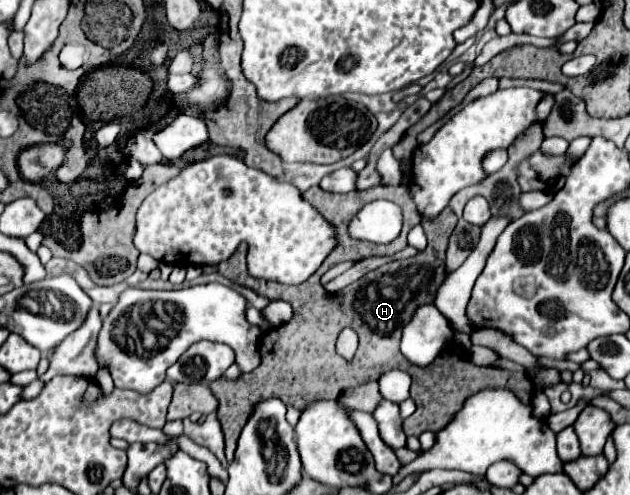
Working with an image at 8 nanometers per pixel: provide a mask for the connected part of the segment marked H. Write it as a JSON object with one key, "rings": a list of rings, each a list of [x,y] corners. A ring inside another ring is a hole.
{"rings":[[[311,187],[303,193],[303,199],[307,203],[311,203],[335,227],[335,235],[337,235],[337,245],[327,255],[327,261],[323,261],[323,265],[303,285],[279,285],[273,281],[255,279],[255,277],[251,279],[247,273],[247,263],[245,263],[245,253],[243,253],[243,251],[247,251],[247,243],[241,243],[237,247],[239,253],[235,251],[231,255],[231,259],[219,263],[219,273],[225,275],[227,279],[231,279],[239,285],[253,287],[259,295],[269,297],[273,301],[277,301],[277,299],[289,301],[295,309],[295,317],[291,319],[291,323],[281,325],[281,327],[273,329],[273,335],[269,331],[263,337],[263,345],[271,345],[273,351],[269,355],[263,355],[263,363],[259,369],[255,369],[253,373],[241,375],[237,381],[221,377],[221,379],[209,383],[211,393],[219,401],[217,419],[223,427],[223,433],[225,433],[227,461],[233,461],[233,453],[237,449],[237,439],[241,435],[241,429],[247,423],[247,417],[251,415],[253,405],[257,401],[269,399],[269,397],[279,397],[283,403],[293,405],[297,409],[303,409],[307,405],[307,401],[337,399],[343,389],[355,387],[355,385],[365,383],[369,379],[379,379],[379,375],[389,371],[389,369],[401,369],[413,377],[411,397],[417,403],[417,411],[403,420],[402,427],[407,436],[419,437],[423,431],[439,431],[451,421],[451,417],[447,417],[447,385],[459,385],[459,409],[471,393],[477,393],[477,391],[487,389],[487,387],[503,387],[503,385],[509,385],[509,389],[515,391],[523,403],[531,401],[535,387],[533,387],[533,381],[529,379],[529,375],[525,375],[525,371],[507,371],[507,369],[499,369],[499,367],[479,367],[479,365],[467,361],[463,357],[463,351],[457,345],[455,345],[455,351],[453,351],[453,345],[447,347],[443,351],[443,355],[439,355],[427,367],[417,367],[417,365],[409,363],[399,351],[403,327],[411,321],[411,317],[419,305],[435,301],[437,289],[441,287],[441,283],[447,277],[445,251],[447,251],[449,235],[453,233],[453,229],[457,225],[457,215],[449,207],[441,211],[437,221],[421,223],[423,229],[429,233],[429,245],[425,251],[417,253],[411,259],[399,259],[399,261],[391,261],[387,265],[381,265],[379,269],[375,269],[373,273],[367,273],[357,283],[345,287],[341,291],[341,299],[339,299],[339,295],[323,293],[323,287],[319,283],[321,275],[329,267],[337,265],[341,261],[363,261],[367,257],[391,255],[391,253],[401,251],[405,247],[409,229],[413,229],[419,223],[419,213],[417,213],[415,203],[413,203],[407,189],[387,189],[387,201],[393,201],[403,209],[403,219],[405,219],[403,231],[389,245],[371,245],[369,241],[355,241],[347,235],[347,221],[365,203],[371,203],[377,199],[377,197],[371,197],[371,191],[351,191],[351,193],[335,195],[335,193],[323,193],[323,189],[319,189],[319,187]],[[345,327],[355,329],[355,333],[359,335],[357,357],[351,363],[341,359],[335,351],[337,335]],[[323,333],[333,335],[333,337],[323,337]],[[453,353],[455,353],[455,367],[453,367]],[[273,369],[279,369],[279,373],[291,371],[293,379],[287,385],[269,383],[267,377],[271,375]],[[453,369],[455,369],[455,375],[453,375]]]}

